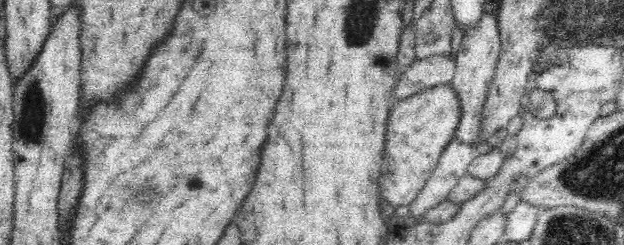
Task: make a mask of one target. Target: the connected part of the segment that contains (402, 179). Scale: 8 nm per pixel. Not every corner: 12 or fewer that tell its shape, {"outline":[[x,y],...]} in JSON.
{"outline":[[451,85],[392,104],[379,195],[409,205],[455,138]]}

